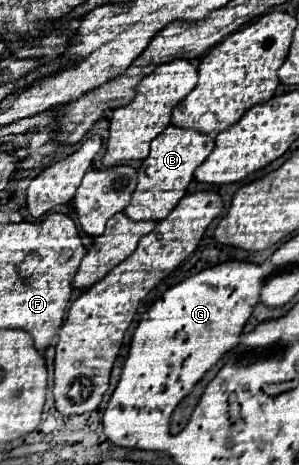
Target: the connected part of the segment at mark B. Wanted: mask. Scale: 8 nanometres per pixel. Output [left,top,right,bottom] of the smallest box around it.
[124,126,214,222]

